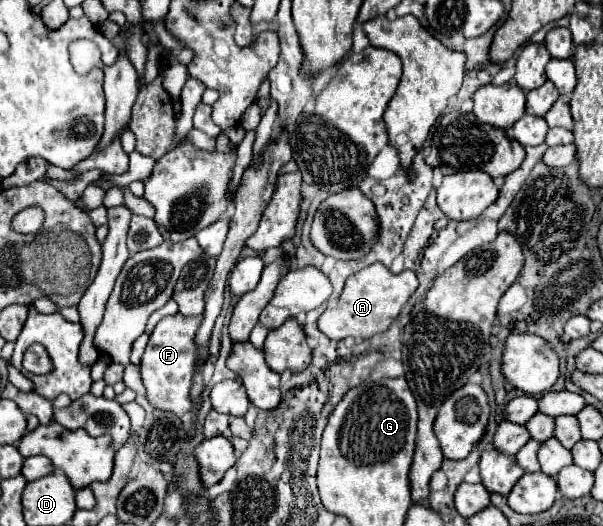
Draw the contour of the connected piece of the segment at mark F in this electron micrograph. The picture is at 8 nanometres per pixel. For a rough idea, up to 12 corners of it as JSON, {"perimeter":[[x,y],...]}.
{"perimeter":[[202,316],[162,318],[144,350],[146,398],[186,414]]}

